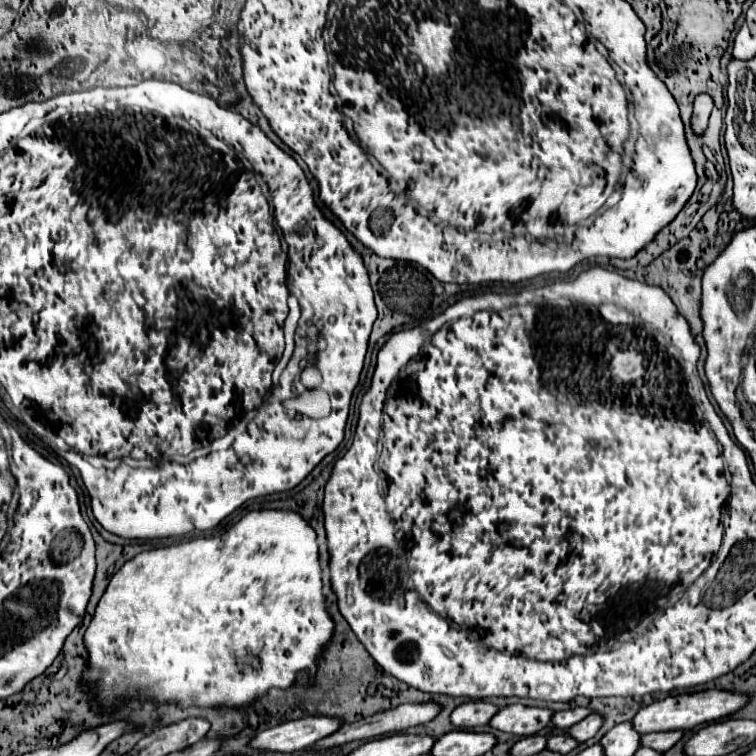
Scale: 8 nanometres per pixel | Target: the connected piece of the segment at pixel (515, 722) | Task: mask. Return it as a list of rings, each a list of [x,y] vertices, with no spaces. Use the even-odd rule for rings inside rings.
[[[509,704],[499,708],[499,712],[489,720],[489,726],[493,730],[501,730],[515,736],[531,736],[543,730],[551,722],[551,716],[553,712],[547,708]]]

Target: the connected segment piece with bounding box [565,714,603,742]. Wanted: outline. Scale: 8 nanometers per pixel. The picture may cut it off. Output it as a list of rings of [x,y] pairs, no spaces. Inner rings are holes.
[[[589,714],[587,718],[583,718],[581,722],[577,722],[575,726],[571,726],[565,732],[569,732],[569,736],[575,738],[577,742],[585,742],[585,740],[589,740],[589,738],[593,738],[597,734],[601,724],[603,724],[603,718],[599,714]]]

